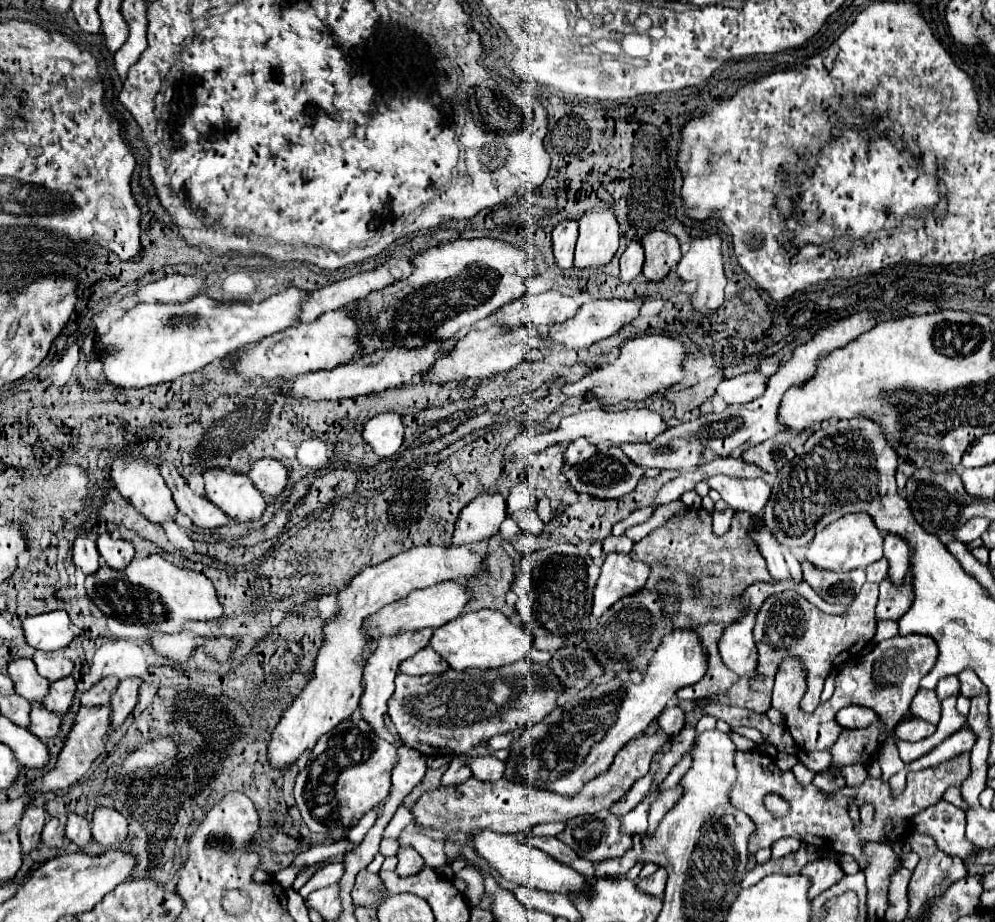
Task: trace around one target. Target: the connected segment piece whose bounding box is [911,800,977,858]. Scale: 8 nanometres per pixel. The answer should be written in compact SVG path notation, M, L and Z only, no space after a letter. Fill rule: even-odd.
M939 800L927 810L915 814L915 818L911 820L911 828L919 834L933 836L937 848L949 856L963 858L963 854L971 854L971 850L977 850L965 838L965 812L945 800Z

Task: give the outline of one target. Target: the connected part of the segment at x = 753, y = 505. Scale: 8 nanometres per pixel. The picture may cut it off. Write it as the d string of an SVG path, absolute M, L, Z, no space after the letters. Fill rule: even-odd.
M707 476L705 482L715 488L721 498L729 504L729 508L737 510L745 510L751 514L761 514L763 506L769 498L769 484L763 478L731 478L731 476Z

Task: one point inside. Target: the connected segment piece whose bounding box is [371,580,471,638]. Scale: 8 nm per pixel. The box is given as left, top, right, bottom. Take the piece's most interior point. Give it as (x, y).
(435, 606)

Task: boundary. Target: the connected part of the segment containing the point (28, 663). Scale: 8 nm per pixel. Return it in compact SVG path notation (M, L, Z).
M13 658L7 664L7 676L13 680L13 688L19 696L29 700L33 706L39 706L43 696L47 694L49 680L39 676L33 660L29 658Z

